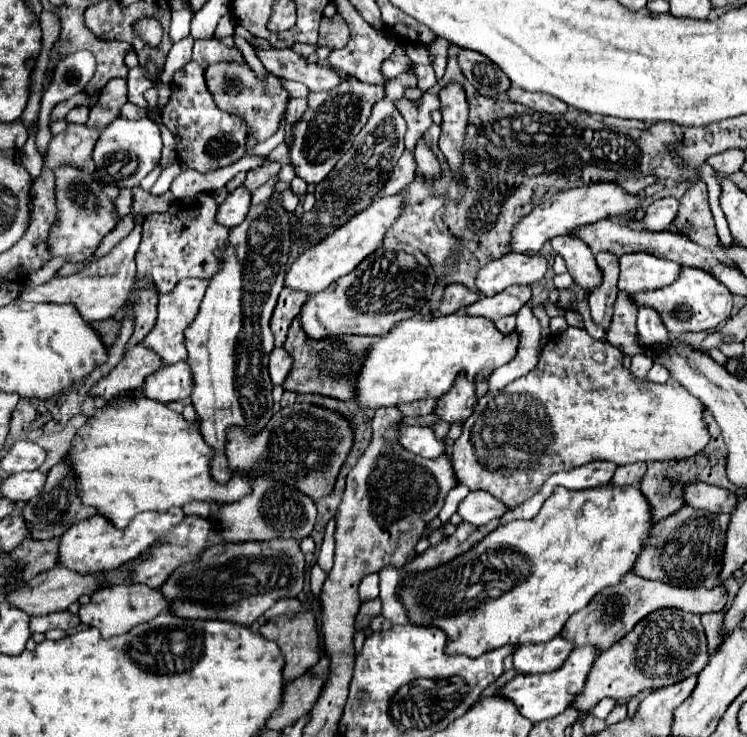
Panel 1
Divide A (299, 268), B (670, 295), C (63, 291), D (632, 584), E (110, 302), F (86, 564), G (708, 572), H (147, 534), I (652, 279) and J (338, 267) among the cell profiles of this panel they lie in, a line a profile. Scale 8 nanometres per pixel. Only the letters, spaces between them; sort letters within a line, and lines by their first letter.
A J
B
C E
D
F H
G
I

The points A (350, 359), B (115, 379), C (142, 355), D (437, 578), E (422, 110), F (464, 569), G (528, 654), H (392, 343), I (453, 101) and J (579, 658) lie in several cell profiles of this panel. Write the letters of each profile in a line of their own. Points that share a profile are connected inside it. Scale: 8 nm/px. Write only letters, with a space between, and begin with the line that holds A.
A
B C
D F
E
G
H
I
J

